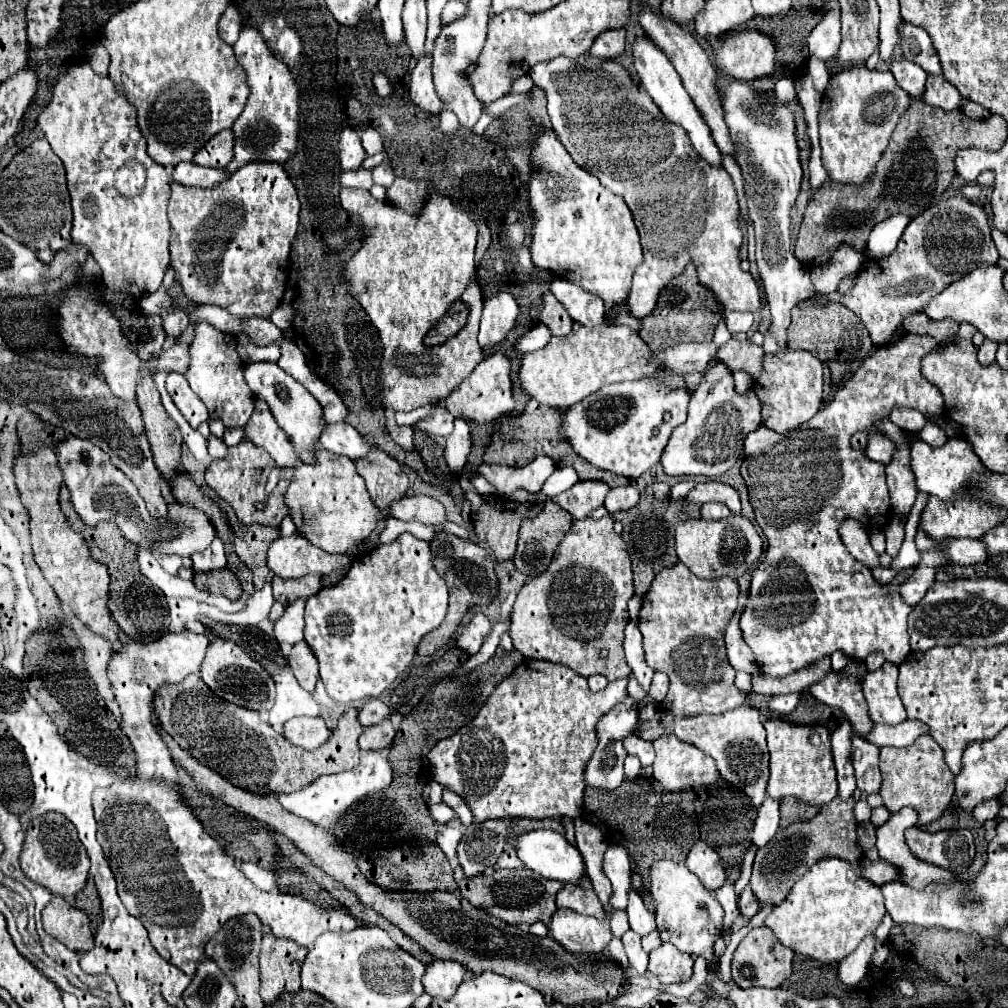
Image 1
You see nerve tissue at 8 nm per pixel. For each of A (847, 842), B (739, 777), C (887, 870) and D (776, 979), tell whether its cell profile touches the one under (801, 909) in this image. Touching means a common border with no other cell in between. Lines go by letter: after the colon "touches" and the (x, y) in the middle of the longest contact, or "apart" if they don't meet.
A: touches (810, 868)
B: apart
C: touches (867, 879)
D: touches (779, 940)

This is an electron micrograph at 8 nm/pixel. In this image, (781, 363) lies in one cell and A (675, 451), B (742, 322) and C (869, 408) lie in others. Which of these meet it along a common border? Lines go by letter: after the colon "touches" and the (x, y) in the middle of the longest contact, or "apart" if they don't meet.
A: touches (756, 395)
B: apart
C: touches (791, 429)

